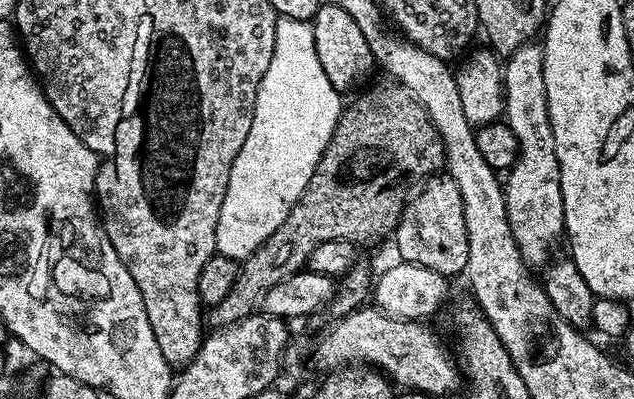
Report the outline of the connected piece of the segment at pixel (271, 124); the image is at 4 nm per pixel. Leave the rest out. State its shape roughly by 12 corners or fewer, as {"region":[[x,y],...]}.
{"region":[[279,17],[215,251],[293,211],[345,108],[306,21]]}

